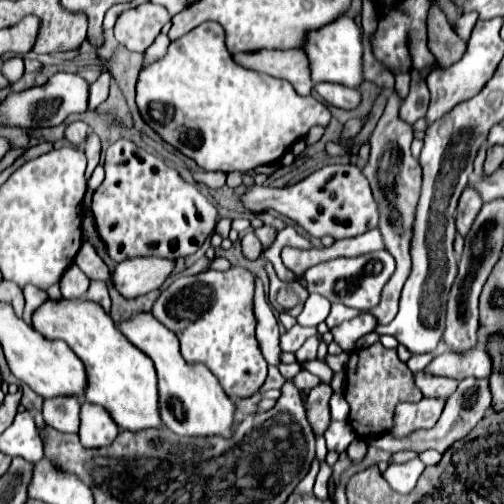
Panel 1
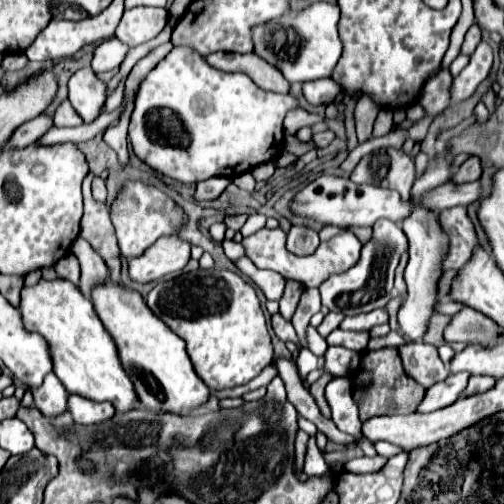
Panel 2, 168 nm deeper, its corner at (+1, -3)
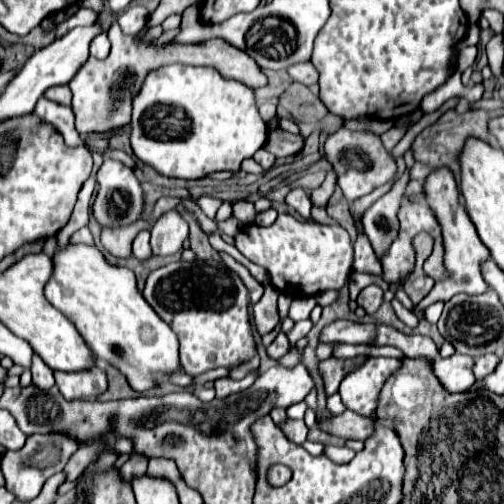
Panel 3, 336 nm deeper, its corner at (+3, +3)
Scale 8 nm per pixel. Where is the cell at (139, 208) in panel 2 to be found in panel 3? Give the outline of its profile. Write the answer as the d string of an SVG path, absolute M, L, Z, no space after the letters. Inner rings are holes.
M141 231L133 241L133 255L139 261L147 261L151 257L151 245L149 245L149 231Z

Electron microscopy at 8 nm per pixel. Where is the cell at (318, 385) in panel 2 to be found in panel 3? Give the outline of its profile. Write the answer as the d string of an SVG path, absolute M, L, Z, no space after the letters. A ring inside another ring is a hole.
M331 355L329 359L321 361L321 363L319 363L319 369L321 369L323 381L325 381L325 391L327 391L327 395L337 393L341 379L343 379L347 373L351 373L353 369L361 367L365 361L367 361L365 355L353 357L353 359L349 359L349 361L347 361L347 359L337 359L337 357Z

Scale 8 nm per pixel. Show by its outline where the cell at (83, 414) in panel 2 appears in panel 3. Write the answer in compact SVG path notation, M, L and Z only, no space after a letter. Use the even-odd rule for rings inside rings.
M93 365L93 369L85 371L53 371L55 375L55 385L63 393L65 399L89 399L97 397L107 389L107 375L105 369L99 365Z

